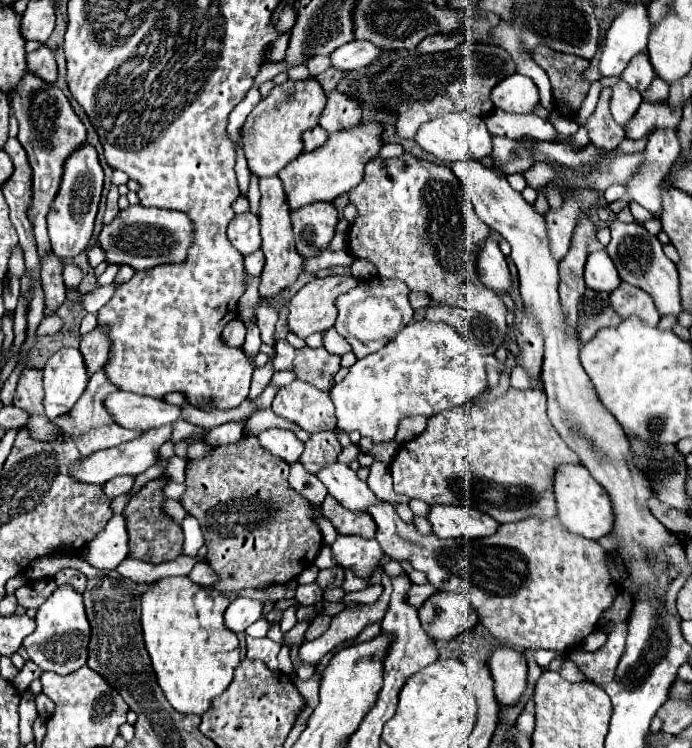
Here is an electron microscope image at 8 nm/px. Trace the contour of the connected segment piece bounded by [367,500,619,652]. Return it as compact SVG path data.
M377 500L367 510L377 524L377 542L383 552L393 556L395 560L409 560L415 570L427 574L429 582L437 590L459 592L465 594L473 608L479 614L483 626L505 646L517 650L557 650L569 652L577 648L591 632L599 626L603 612L611 608L615 602L619 588L613 582L607 566L607 550L597 542L583 538L579 534L571 534L563 528L557 516L553 518L525 518L513 524L501 524L499 530L489 538L437 538L419 536L415 526L405 524L397 512L393 502Z

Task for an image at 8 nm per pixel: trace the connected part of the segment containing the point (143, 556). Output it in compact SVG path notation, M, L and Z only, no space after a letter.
M163 474L151 482L147 482L133 498L131 502L125 506L123 516L127 518L127 534L129 534L129 556L143 560L143 562L151 562L151 564L161 564L161 562L169 562L175 560L177 556L183 554L183 530L181 526L169 518L163 510L163 502L165 502L165 494L163 488L165 484L169 484L171 480Z

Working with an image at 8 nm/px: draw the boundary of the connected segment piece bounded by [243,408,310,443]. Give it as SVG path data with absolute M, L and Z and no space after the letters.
M271 408L267 410L262 410L255 413L249 420L247 420L245 427L243 429L244 435L257 435L259 432L271 428L278 427L287 430L291 430L295 435L304 443L309 439L310 434L305 432L296 423L291 422L285 418L277 416Z

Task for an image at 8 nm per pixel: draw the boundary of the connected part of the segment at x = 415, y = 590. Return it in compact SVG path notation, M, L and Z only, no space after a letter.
M413 584L411 590L409 590L409 594L407 594L407 600L409 600L409 604L413 604L415 608L419 608L419 606L421 606L427 598L431 598L433 594L437 594L437 590L435 590L431 584L425 584L425 586Z

